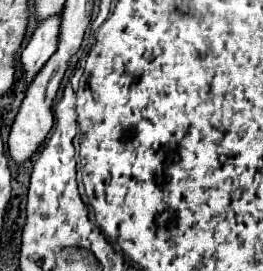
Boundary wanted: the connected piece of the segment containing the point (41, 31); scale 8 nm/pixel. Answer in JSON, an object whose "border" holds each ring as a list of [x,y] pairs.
{"border":[[[53,16],[41,22],[37,30],[33,32],[27,48],[21,52],[21,74],[23,74],[25,86],[33,82],[37,72],[45,66],[45,62],[57,50],[59,22],[61,22],[61,16]]]}

